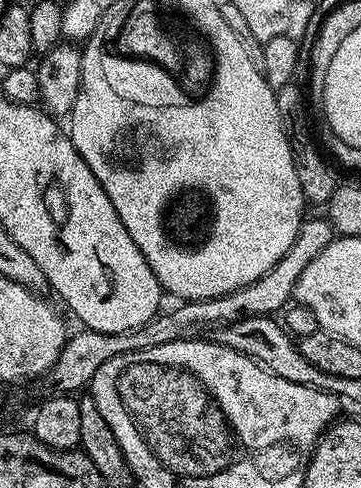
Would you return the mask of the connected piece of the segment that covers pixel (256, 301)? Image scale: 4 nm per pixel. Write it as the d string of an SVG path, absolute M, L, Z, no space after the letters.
M306 217L302 221L295 244L287 252L287 256L283 256L283 260L279 260L279 264L275 264L275 268L271 268L271 272L259 276L259 280L255 280L235 292L224 294L218 298L205 298L202 302L182 301L170 314L158 313L157 317L137 330L104 334L84 328L78 329L78 334L74 338L72 335L66 341L65 347L61 349L61 355L57 357L53 367L49 369L47 381L54 386L52 388L54 391L77 392L73 390L81 390L84 386L86 389L92 383L95 372L99 372L99 368L103 368L103 364L107 364L107 360L120 354L130 354L136 350L146 350L147 348L159 348L159 344L193 340L200 335L197 333L201 330L211 329L210 331L212 331L214 328L224 328L235 320L263 318L284 311L285 307L290 305L293 289L299 276L303 276L303 268L307 268L307 264L311 264L311 260L315 260L315 256L319 256L319 252L323 252L323 248L327 248L327 244L331 244L334 237L333 226L324 217Z

